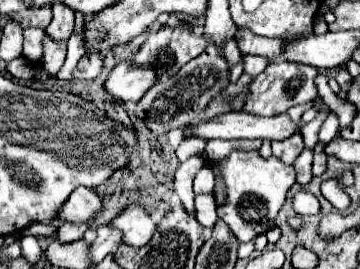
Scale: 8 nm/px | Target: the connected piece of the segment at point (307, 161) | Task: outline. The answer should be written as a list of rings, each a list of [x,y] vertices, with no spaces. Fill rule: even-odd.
[[[304,149],[294,161],[296,181],[302,183],[302,185],[308,183],[308,179],[312,179],[312,157],[314,157],[314,151],[312,149]]]

